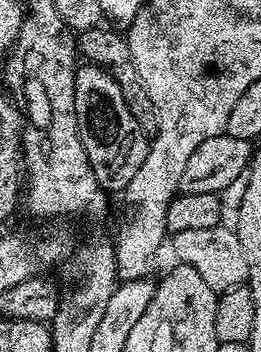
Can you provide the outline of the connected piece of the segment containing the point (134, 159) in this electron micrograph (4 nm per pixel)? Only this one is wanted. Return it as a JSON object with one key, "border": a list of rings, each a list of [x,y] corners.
{"border":[[[78,65],[75,72],[75,116],[77,131],[87,152],[91,172],[95,172],[95,180],[106,192],[124,192],[135,172],[139,172],[143,160],[147,160],[151,142],[135,116],[131,116],[123,100],[123,92],[119,92],[119,84],[115,84],[101,66]]]}

